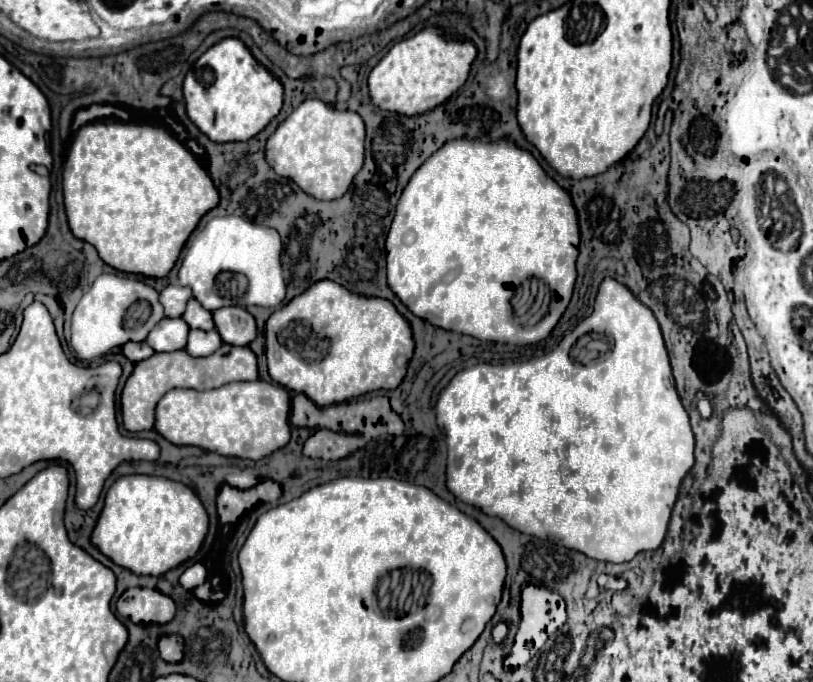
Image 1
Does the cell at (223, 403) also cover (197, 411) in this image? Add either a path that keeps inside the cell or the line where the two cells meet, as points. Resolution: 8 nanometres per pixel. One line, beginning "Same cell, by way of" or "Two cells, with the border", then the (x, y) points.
Same cell, by way of (208, 399)

